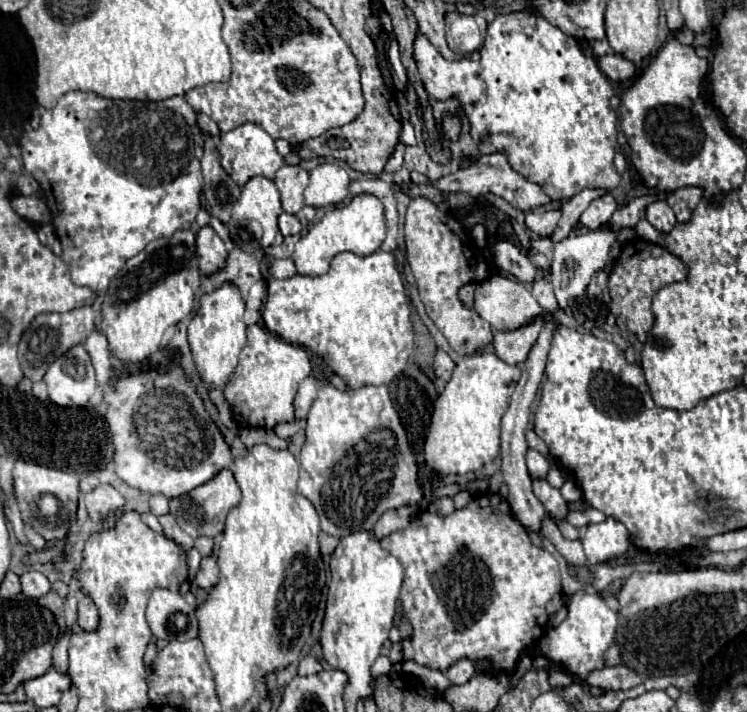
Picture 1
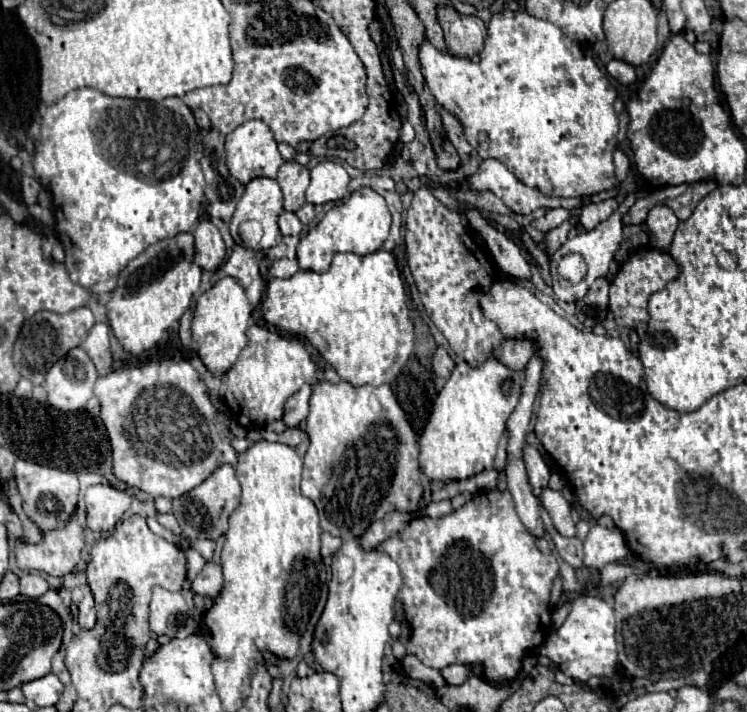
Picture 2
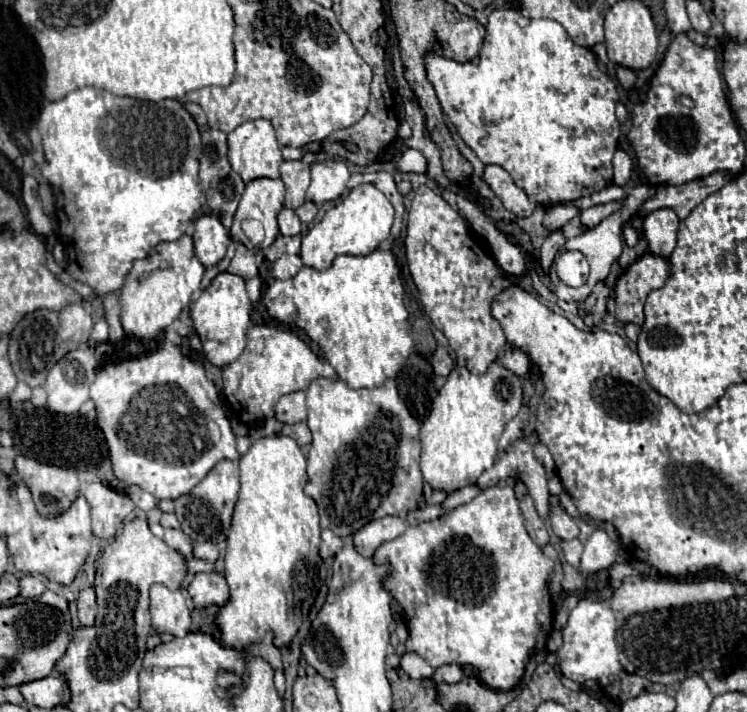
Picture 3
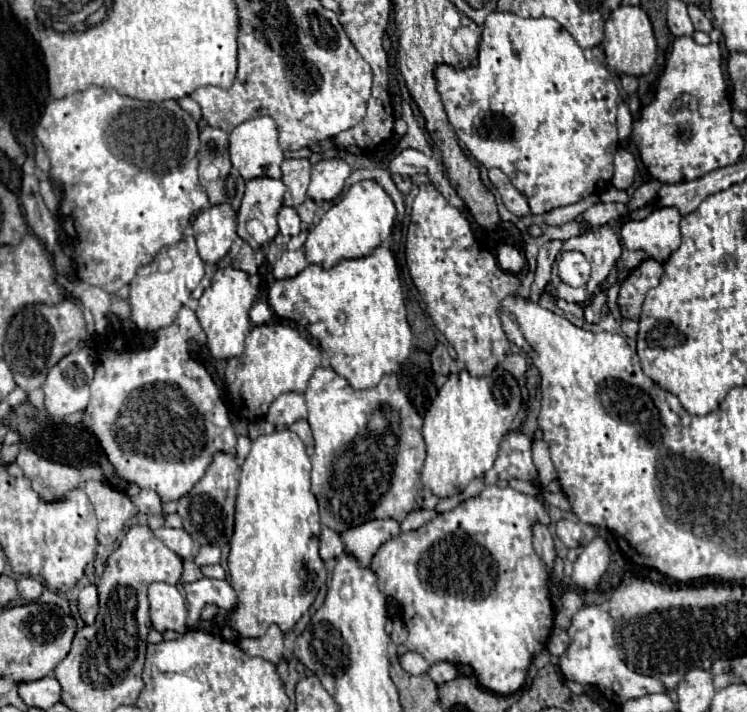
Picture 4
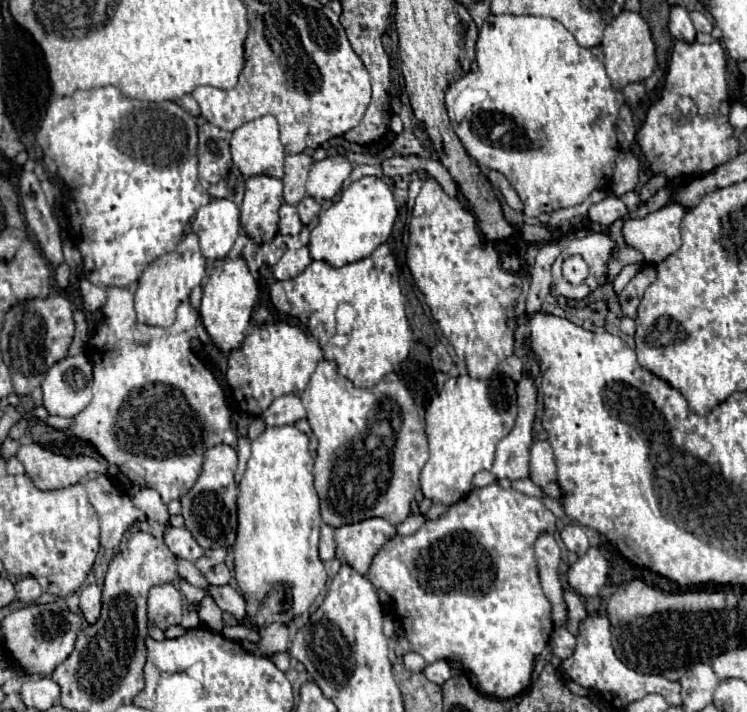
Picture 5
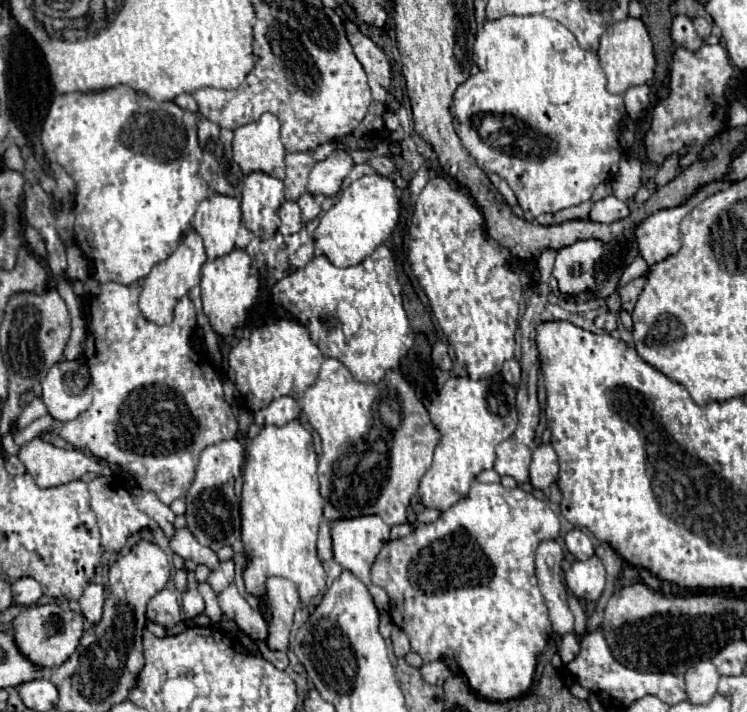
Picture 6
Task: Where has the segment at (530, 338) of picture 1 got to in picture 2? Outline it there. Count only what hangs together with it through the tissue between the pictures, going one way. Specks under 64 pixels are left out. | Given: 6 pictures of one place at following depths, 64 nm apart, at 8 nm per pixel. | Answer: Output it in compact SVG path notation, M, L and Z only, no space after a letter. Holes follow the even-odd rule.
M504 340L500 344L498 360L510 370L524 372L528 360L532 358L532 342L530 340Z

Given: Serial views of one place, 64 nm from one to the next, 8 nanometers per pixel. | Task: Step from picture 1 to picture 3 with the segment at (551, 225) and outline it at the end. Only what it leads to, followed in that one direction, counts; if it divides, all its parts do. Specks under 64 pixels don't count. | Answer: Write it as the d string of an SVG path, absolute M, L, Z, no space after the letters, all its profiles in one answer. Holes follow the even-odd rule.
M562 204L550 206L546 210L546 216L544 216L544 226L548 230L558 230L578 214L580 214L580 210L576 206L562 206Z

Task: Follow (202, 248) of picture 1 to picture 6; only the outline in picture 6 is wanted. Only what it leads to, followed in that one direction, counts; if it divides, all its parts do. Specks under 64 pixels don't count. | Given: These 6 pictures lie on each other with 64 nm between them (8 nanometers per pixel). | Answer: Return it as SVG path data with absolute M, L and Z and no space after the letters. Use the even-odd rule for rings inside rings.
M212 194L200 202L194 216L194 230L204 238L210 260L228 254L234 248L242 224L240 200L226 194Z

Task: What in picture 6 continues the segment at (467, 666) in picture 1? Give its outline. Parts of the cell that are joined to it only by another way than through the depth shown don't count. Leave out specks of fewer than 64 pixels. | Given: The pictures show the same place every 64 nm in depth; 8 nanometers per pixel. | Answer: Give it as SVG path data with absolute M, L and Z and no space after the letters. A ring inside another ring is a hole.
M438 660L438 662L426 662L426 664L420 668L420 674L422 674L424 682L442 686L444 680L451 676L452 672L442 660Z

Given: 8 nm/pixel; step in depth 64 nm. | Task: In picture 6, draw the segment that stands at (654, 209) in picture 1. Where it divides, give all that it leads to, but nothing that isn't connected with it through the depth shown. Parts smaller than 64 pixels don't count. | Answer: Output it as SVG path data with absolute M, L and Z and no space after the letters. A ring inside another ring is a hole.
M730 181L712 182L688 199L686 204L678 208L654 212L644 222L640 222L640 226L634 232L636 232L642 258L652 266L672 254L678 254L680 252L680 230L678 230L680 220L707 197L727 189L731 184Z

